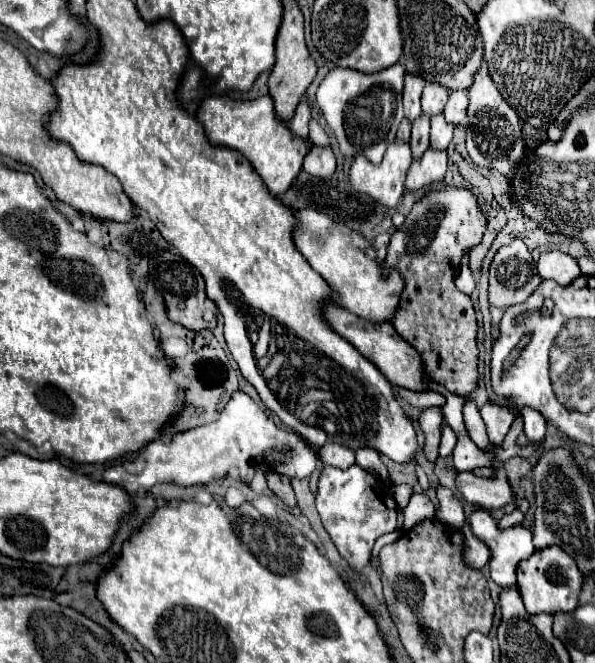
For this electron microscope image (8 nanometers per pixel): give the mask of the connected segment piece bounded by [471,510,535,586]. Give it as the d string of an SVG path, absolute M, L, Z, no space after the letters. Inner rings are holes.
M487 510L471 514L471 530L491 548L491 578L499 586L515 586L517 564L535 552L531 530L523 526L499 530Z

